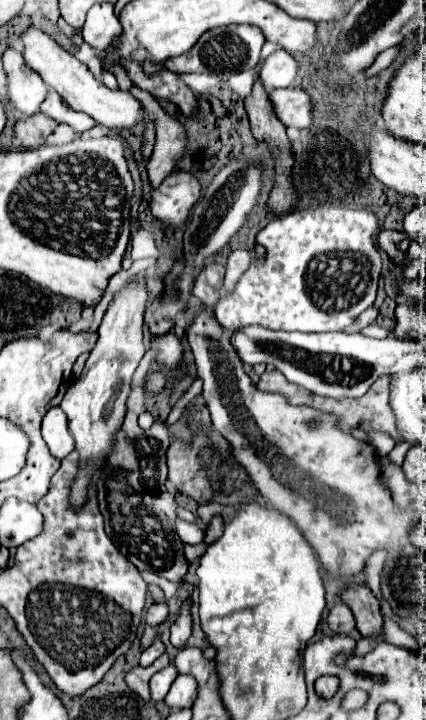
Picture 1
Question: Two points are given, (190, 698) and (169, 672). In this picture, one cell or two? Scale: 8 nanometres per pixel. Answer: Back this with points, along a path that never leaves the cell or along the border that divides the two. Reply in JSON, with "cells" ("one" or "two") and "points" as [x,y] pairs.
{"cells":"two","points":[[162,704],[162,702],[166,699],[166,696],[168,695],[168,692],[170,691],[170,688],[172,687],[174,680],[179,676],[179,674]]}

